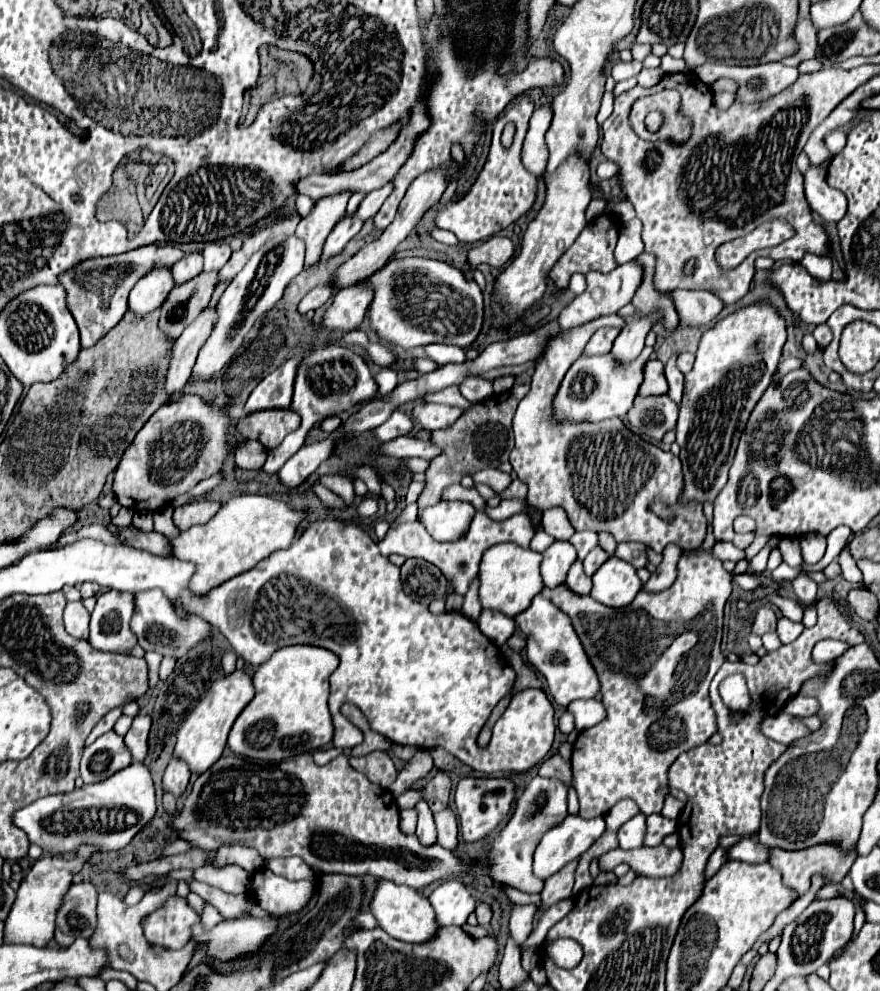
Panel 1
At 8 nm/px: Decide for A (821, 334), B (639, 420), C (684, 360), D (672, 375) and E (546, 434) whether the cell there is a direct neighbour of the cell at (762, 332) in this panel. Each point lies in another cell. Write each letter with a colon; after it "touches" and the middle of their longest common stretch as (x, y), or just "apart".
A: apart
B: touches (677, 417)
C: touches (692, 367)
D: touches (683, 389)
E: touches (684, 485)

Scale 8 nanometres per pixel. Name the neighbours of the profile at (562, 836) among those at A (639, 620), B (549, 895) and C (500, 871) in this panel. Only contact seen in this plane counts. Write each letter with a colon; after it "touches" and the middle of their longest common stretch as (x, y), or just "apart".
A: touches (589, 818)
B: touches (562, 867)
C: touches (536, 847)

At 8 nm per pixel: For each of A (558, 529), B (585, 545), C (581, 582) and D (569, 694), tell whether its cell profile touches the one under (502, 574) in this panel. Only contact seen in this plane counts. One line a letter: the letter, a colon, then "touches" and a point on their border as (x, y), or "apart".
A: apart
B: apart
C: apart
D: touches (528, 607)

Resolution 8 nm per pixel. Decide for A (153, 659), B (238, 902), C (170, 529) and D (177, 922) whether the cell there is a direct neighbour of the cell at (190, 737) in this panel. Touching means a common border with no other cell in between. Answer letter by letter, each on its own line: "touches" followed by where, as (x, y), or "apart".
A: apart
B: apart
C: apart
D: apart

